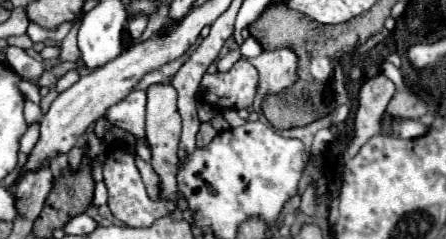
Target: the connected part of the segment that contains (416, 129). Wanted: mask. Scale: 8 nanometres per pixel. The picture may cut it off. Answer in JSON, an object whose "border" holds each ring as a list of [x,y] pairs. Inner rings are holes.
{"border":[[[399,121],[399,135],[405,139],[415,139],[421,137],[427,131],[427,127],[421,121]]]}

